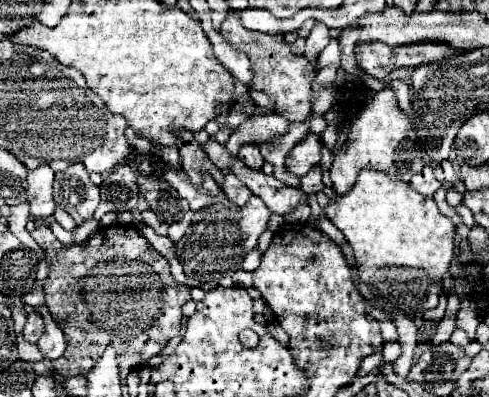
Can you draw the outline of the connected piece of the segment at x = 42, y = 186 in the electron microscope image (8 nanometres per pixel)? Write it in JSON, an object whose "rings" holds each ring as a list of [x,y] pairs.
{"rings":[[[46,164],[32,170],[26,178],[26,202],[30,204],[30,214],[34,218],[48,218],[56,210],[56,202],[52,198],[52,182],[54,170]]]}

